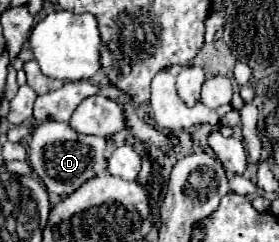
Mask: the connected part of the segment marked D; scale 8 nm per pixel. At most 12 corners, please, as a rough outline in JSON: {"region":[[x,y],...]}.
{"region":[[37,124],[29,164],[67,196],[107,168],[105,138]]}

